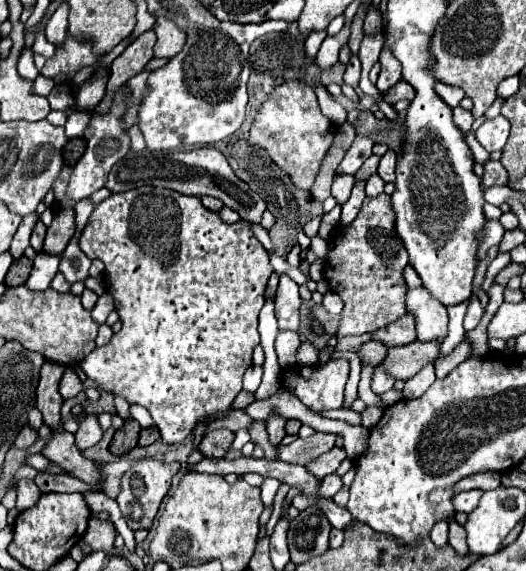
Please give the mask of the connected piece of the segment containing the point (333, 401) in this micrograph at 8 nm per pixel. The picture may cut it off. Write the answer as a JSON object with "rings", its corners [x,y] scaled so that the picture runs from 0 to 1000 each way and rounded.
{"rings":[[[627,629],[616,643],[605,643],[605,639],[559,643],[559,646],[548,646],[540,657],[548,660],[544,681],[551,681],[586,716],[608,720],[608,716],[646,716],[650,713],[662,653],[665,653],[662,629]]]}

